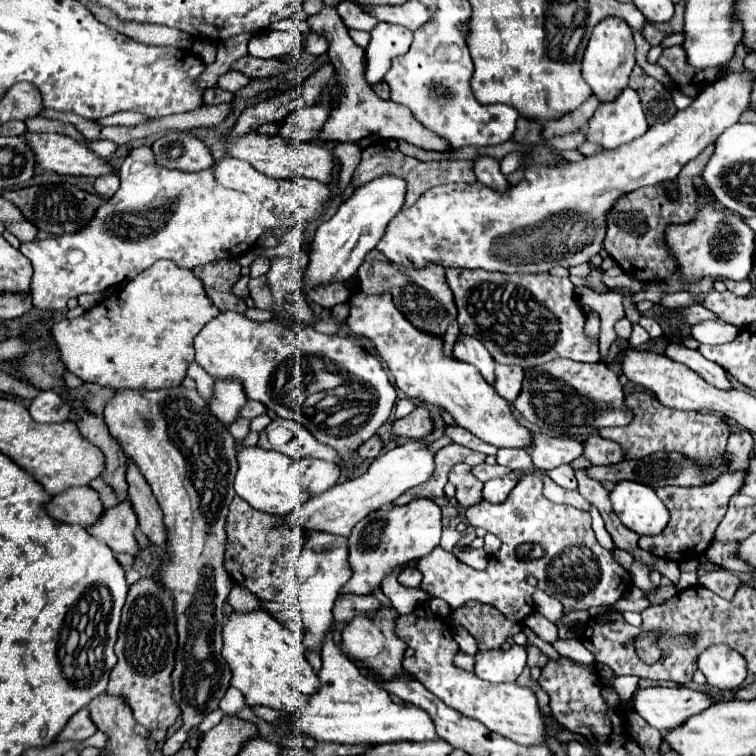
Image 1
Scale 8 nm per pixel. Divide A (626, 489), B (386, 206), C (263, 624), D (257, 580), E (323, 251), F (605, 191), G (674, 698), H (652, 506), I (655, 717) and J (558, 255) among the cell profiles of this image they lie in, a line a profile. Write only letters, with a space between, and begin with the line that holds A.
A H
B E
C
D
F J
G I

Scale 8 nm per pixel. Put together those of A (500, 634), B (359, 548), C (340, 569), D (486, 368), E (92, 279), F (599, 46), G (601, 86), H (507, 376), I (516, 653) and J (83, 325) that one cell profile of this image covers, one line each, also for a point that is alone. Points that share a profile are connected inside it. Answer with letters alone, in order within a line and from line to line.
A
B
C
D
E
F G
H
I
J

